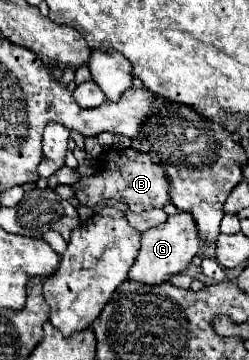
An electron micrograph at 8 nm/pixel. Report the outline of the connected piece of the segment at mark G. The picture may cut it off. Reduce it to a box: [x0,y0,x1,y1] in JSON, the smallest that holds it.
[128,211,200,285]

